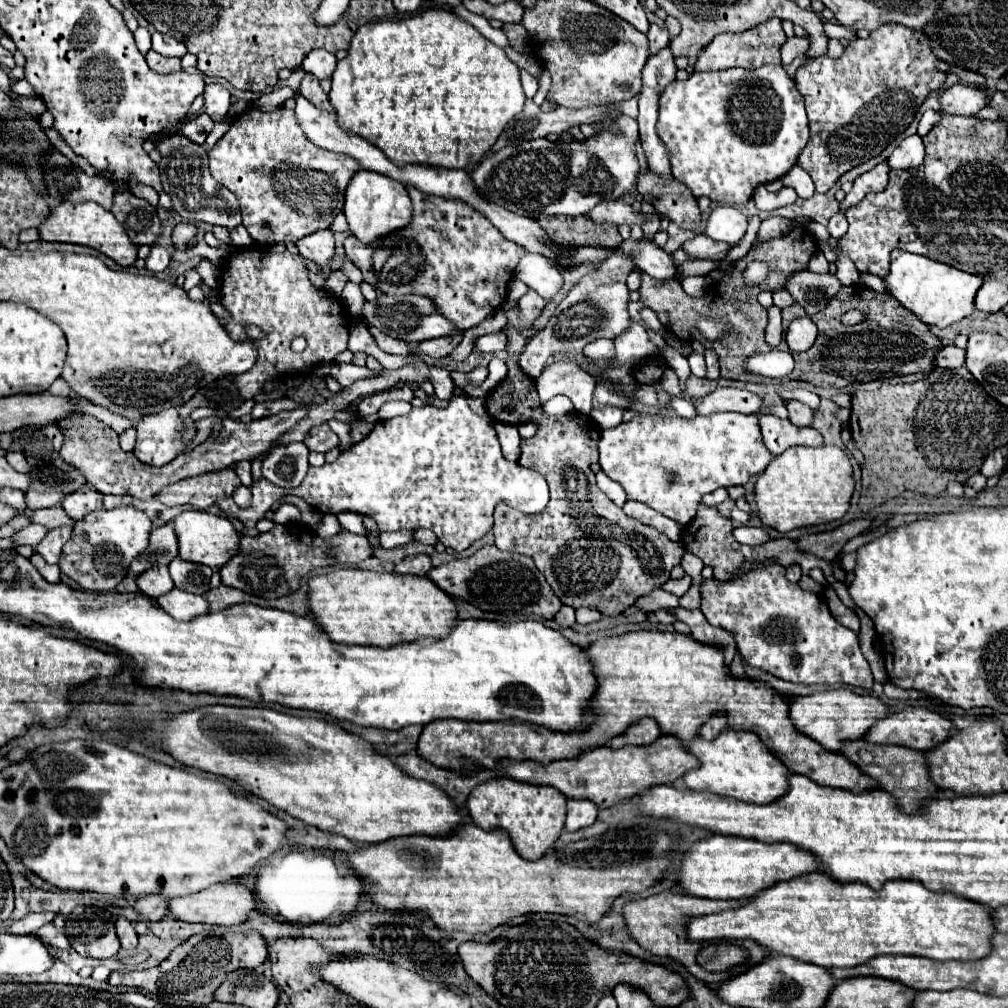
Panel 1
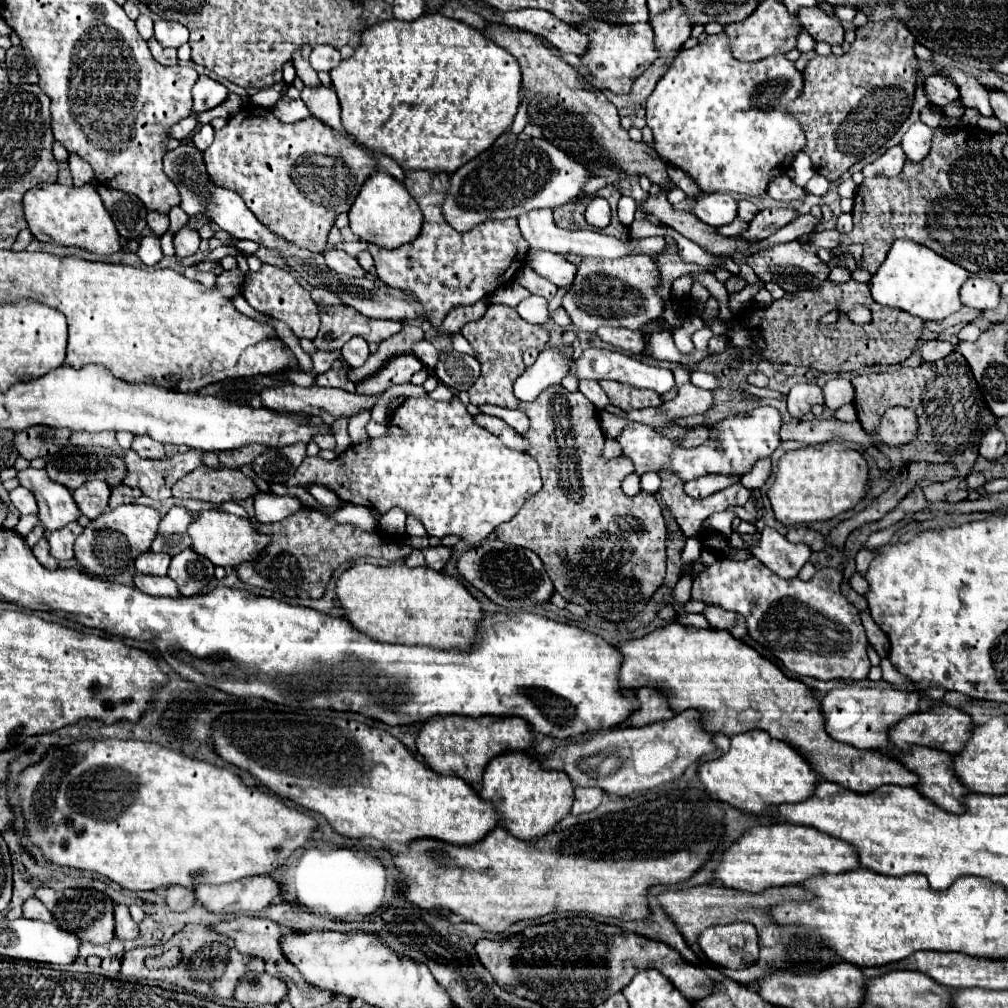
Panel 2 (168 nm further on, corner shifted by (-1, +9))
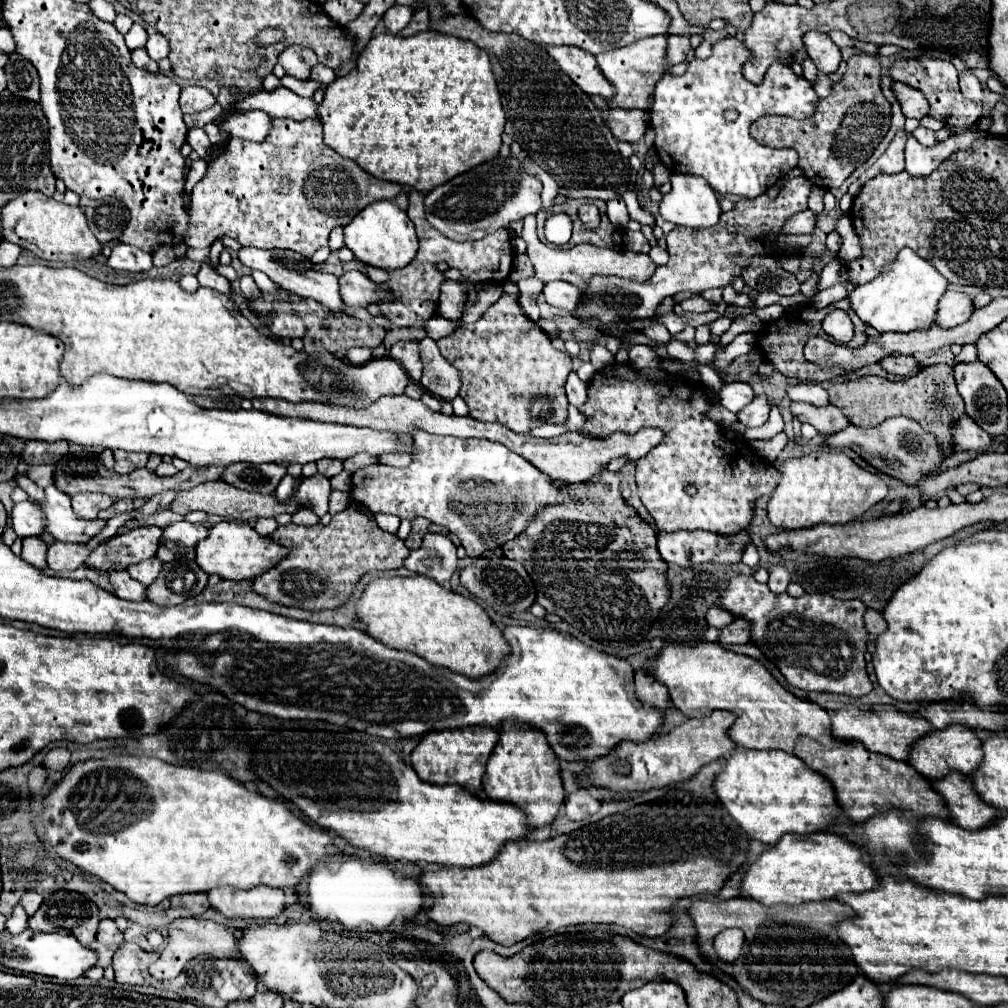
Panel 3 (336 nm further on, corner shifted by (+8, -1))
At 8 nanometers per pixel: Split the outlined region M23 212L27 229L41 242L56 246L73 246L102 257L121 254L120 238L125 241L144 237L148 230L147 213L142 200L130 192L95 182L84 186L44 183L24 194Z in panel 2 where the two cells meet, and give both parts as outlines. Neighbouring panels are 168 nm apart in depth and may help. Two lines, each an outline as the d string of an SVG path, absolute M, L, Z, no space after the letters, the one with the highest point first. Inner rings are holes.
M95 182L80 187L44 183L28 190L22 205L27 229L41 242L73 246L102 257L115 256L114 252L121 254L120 236L97 193Z
M95 183L95 185L119 236L125 241L144 237L144 233L148 230L148 210L142 200L124 190L110 188L104 184Z

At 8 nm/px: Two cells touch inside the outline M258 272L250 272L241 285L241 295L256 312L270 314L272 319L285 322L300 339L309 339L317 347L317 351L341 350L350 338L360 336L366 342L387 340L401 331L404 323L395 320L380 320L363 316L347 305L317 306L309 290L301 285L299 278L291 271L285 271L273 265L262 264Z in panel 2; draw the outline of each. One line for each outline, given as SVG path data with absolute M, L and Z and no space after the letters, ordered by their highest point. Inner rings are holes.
M266 263L262 265L259 272L251 271L246 276L240 291L243 298L256 312L270 314L272 319L285 322L295 337L313 341L320 328L320 312L309 290L305 290L293 272Z
M347 305L318 306L320 328L313 344L317 351L341 350L350 338L360 336L366 342L387 340L401 331L404 323L395 320L380 320L363 316Z

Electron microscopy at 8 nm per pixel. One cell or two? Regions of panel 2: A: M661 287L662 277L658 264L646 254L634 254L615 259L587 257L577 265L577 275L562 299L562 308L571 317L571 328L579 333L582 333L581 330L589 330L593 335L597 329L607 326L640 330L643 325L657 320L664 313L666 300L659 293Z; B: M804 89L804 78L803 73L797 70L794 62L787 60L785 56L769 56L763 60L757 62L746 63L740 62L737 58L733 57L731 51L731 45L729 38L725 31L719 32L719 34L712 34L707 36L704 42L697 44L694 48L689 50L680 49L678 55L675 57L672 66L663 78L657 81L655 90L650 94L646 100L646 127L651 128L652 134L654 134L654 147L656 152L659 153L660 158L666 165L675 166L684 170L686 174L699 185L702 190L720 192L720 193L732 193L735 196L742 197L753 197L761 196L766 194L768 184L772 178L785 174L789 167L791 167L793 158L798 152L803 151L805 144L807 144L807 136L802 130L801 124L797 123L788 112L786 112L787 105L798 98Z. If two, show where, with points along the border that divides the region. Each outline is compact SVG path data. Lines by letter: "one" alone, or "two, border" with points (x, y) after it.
A: one
B: one

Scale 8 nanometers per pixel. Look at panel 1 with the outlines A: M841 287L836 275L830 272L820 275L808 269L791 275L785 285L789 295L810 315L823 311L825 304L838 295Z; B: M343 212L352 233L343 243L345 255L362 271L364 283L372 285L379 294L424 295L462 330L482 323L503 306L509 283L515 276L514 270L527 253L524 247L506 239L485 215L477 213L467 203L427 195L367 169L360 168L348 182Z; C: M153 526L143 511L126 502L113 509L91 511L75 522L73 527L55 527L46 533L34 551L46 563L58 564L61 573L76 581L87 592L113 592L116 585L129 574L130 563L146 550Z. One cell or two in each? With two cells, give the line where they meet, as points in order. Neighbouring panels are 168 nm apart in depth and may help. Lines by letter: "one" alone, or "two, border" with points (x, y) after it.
A: one
B: two, border (408, 187), (406, 190), (412, 207), (407, 224), (372, 242), (363, 242), (351, 235)
C: two, border (73, 527), (69, 537), (62, 546), (57, 563)

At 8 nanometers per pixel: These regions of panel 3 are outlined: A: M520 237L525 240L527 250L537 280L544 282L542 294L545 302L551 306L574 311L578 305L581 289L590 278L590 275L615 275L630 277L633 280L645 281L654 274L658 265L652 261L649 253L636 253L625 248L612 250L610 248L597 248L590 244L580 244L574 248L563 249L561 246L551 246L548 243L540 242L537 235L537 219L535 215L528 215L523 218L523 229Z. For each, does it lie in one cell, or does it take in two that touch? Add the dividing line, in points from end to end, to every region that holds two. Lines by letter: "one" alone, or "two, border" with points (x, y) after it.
A: two, border (544, 284), (554, 279), (563, 279), (573, 283), (580, 289)

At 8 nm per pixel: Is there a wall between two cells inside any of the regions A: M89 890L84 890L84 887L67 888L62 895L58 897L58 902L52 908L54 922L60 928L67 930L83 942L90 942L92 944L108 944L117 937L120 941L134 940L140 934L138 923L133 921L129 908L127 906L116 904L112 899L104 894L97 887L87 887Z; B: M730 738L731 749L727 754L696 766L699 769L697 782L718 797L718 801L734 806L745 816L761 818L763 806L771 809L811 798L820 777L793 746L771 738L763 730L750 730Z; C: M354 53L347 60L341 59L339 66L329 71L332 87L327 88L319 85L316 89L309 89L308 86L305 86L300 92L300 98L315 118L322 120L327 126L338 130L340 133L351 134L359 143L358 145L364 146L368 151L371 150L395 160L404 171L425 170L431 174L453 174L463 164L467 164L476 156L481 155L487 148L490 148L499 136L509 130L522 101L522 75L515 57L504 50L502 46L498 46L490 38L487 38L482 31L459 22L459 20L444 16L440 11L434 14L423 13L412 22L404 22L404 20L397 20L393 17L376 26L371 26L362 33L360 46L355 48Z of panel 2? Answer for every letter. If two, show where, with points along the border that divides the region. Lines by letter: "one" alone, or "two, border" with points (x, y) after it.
A: two, border (114, 905), (113, 921), (114, 934), (116, 936)
B: one
C: two, border (332, 86), (339, 104), (339, 121), (344, 132)

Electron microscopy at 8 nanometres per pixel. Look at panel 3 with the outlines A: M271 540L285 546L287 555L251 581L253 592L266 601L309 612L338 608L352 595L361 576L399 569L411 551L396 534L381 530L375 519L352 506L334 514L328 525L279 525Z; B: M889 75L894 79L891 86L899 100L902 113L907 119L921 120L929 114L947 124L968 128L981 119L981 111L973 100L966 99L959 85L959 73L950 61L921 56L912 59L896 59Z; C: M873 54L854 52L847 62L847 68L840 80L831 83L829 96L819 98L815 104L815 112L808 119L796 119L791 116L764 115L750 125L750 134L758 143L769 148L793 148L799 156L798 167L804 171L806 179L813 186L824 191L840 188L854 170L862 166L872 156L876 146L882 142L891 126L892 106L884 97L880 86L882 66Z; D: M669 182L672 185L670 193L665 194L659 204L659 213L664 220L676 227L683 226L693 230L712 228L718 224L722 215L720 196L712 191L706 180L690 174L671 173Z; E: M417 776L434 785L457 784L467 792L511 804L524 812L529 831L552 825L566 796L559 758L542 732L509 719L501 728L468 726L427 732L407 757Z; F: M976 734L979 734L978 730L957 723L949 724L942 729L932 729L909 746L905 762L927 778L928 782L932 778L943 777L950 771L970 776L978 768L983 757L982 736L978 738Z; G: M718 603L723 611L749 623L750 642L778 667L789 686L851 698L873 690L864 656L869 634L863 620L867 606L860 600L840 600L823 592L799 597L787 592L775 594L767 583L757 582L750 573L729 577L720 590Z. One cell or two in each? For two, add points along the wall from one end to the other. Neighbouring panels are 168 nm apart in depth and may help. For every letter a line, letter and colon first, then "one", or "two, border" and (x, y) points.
A: one
B: two, border (894, 81), (904, 81), (909, 85), (917, 87), (929, 103), (929, 113)
C: one
D: one
E: two, border (499, 729), (499, 738), (489, 754), (484, 766), (484, 773), (481, 777), (483, 793)
F: one
G: one

